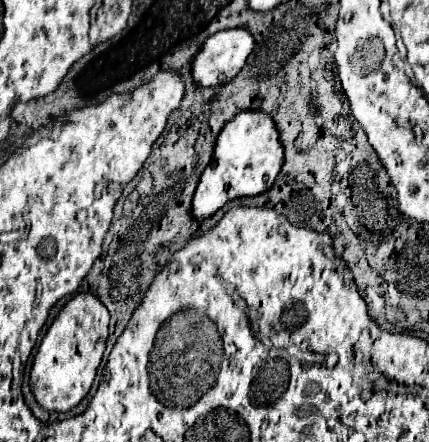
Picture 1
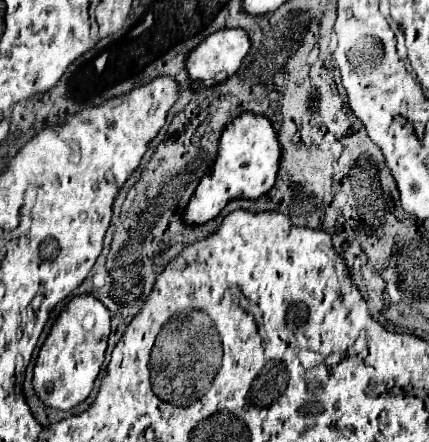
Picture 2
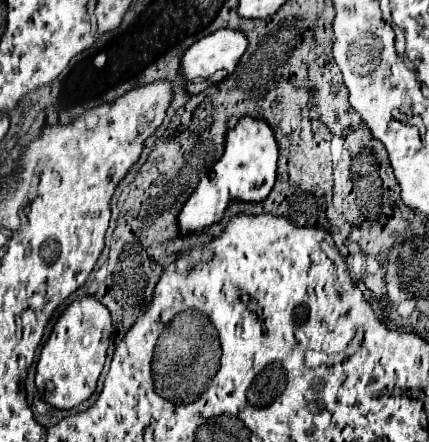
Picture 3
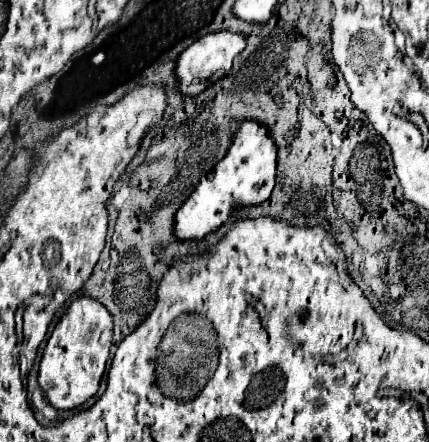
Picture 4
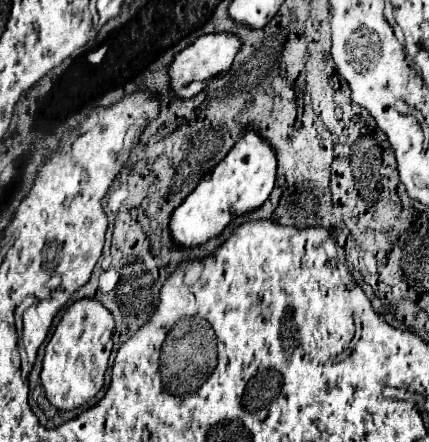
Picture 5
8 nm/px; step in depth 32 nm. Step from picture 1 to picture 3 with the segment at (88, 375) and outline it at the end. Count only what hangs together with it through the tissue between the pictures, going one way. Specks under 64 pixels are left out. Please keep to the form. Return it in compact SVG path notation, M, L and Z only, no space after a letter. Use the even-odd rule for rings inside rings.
M82 296L68 304L56 320L50 338L42 346L36 364L36 388L42 400L58 410L70 410L88 400L96 388L96 380L106 360L112 336L112 318L108 308L94 296Z

